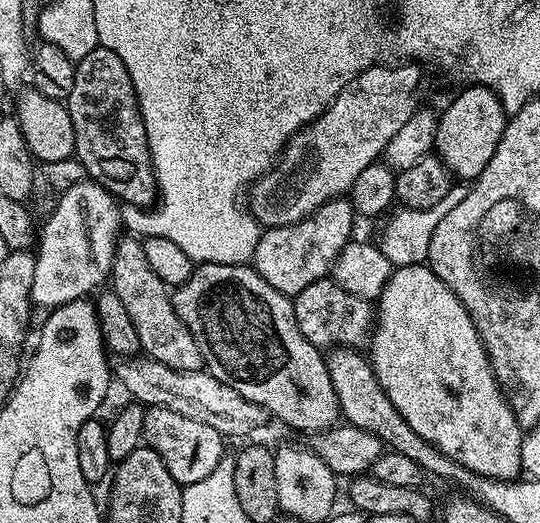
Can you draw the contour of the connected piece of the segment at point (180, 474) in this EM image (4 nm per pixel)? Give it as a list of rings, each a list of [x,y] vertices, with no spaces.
[[[162,407],[148,408],[143,417],[144,442],[163,457],[163,465],[182,485],[203,481],[219,465],[221,458],[227,453],[226,440],[211,425],[203,425],[203,421],[191,421],[191,417],[183,417],[183,413],[175,413]]]

